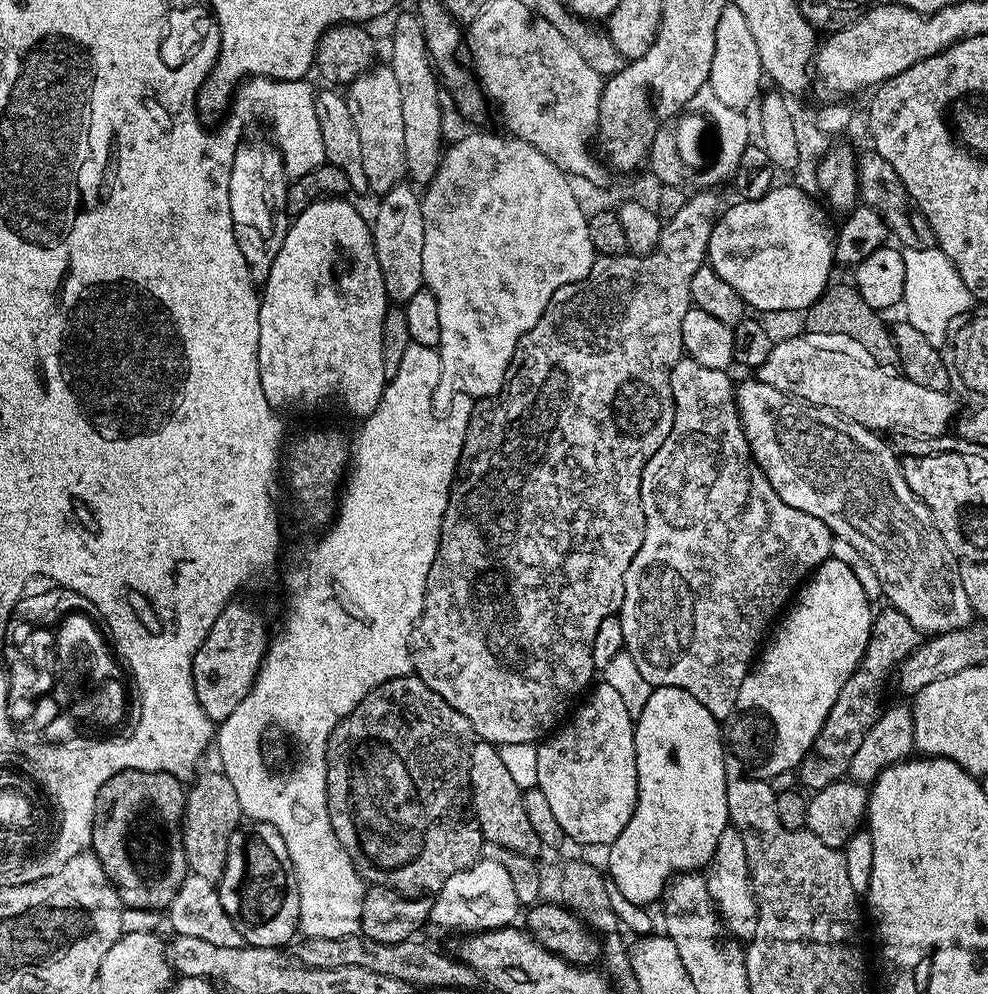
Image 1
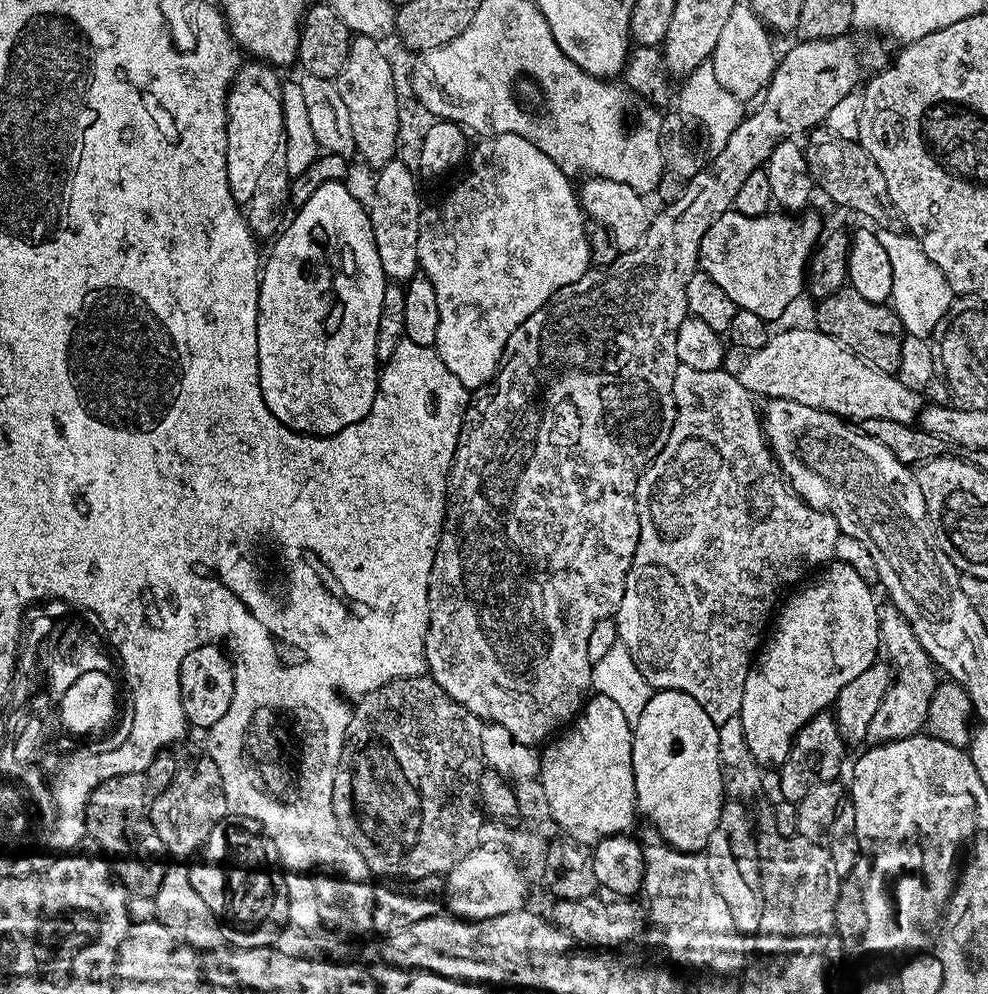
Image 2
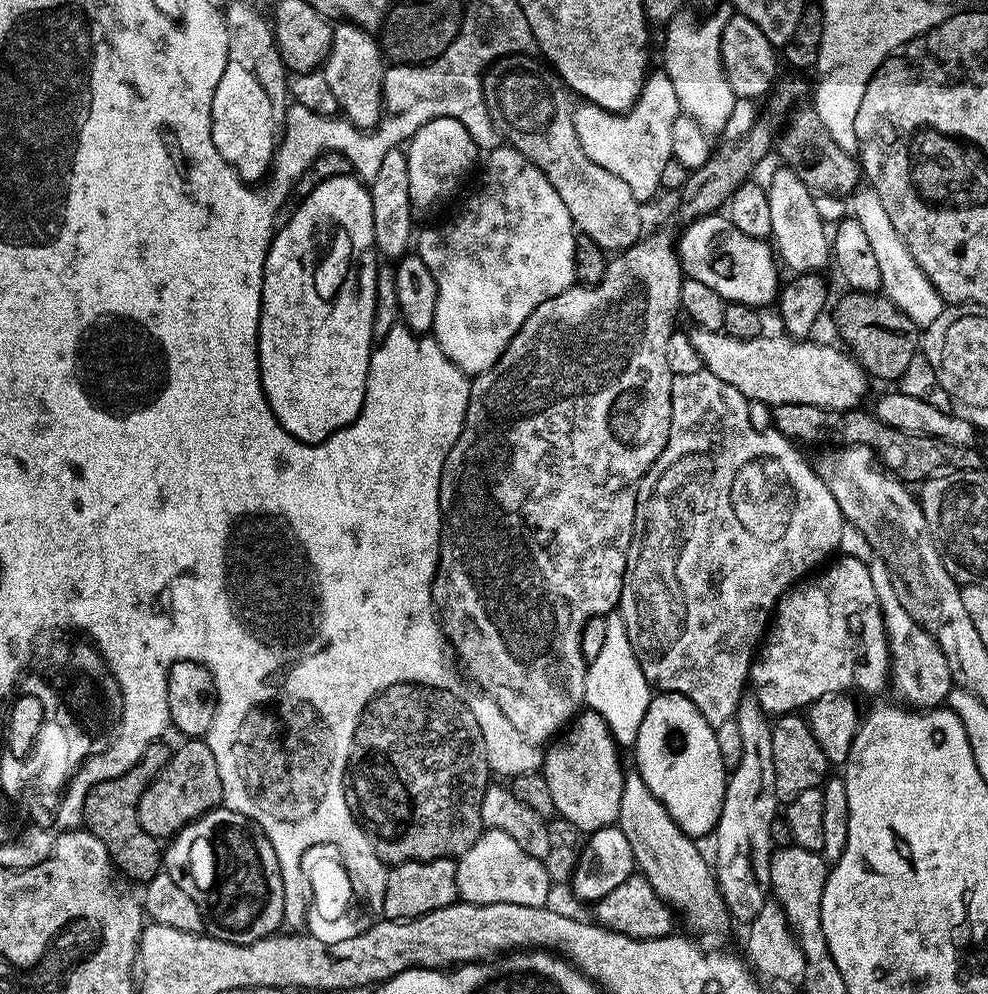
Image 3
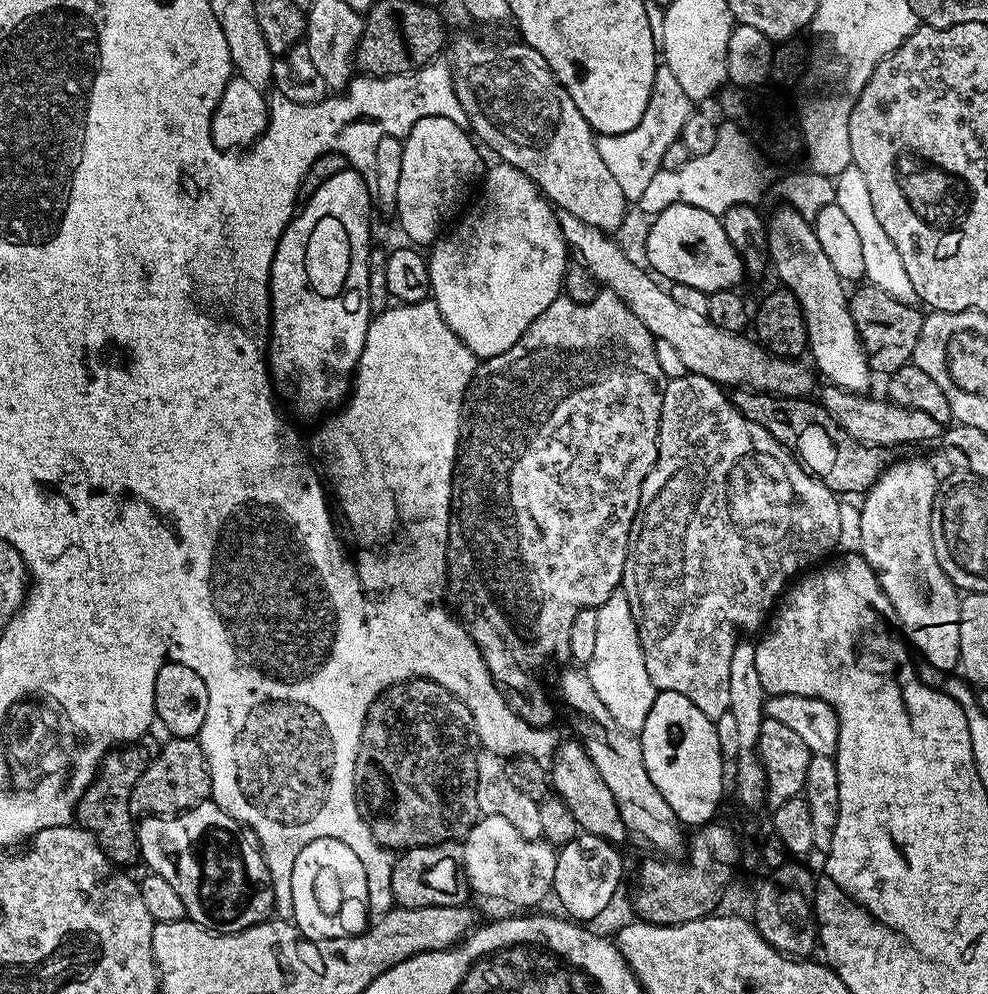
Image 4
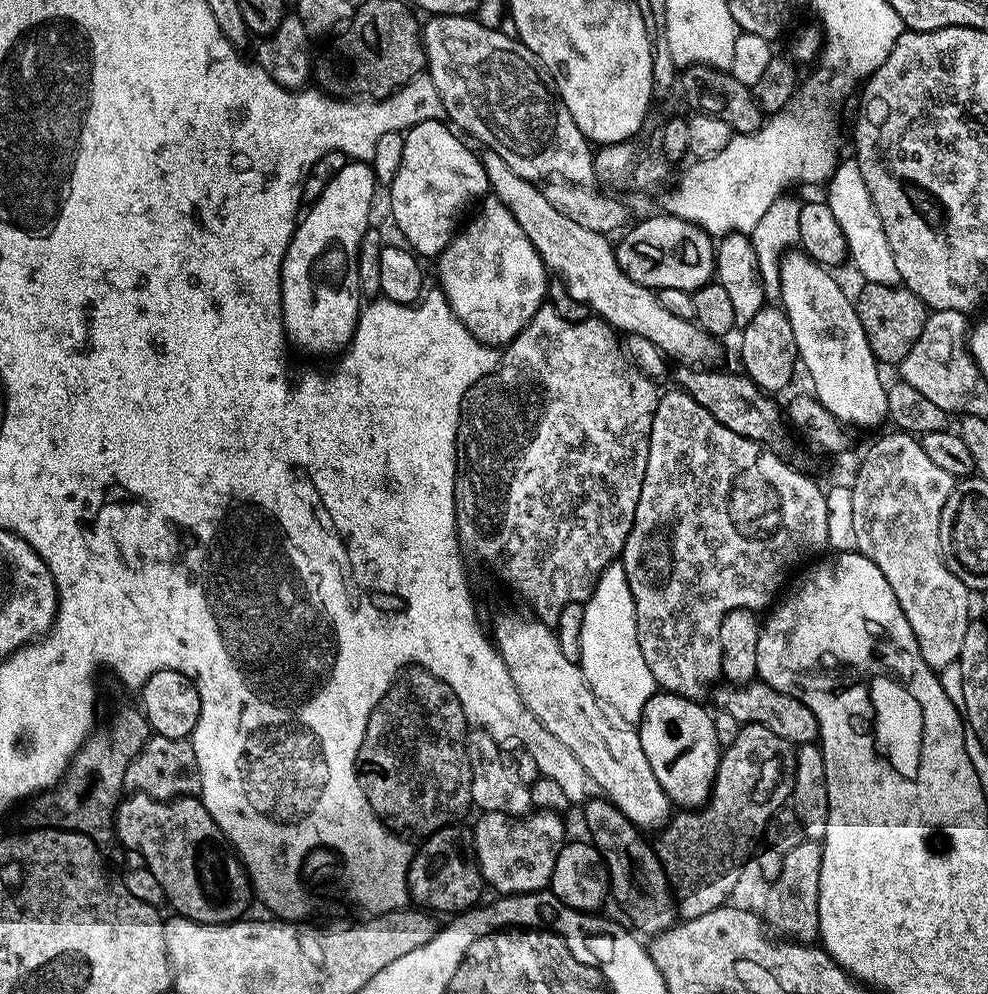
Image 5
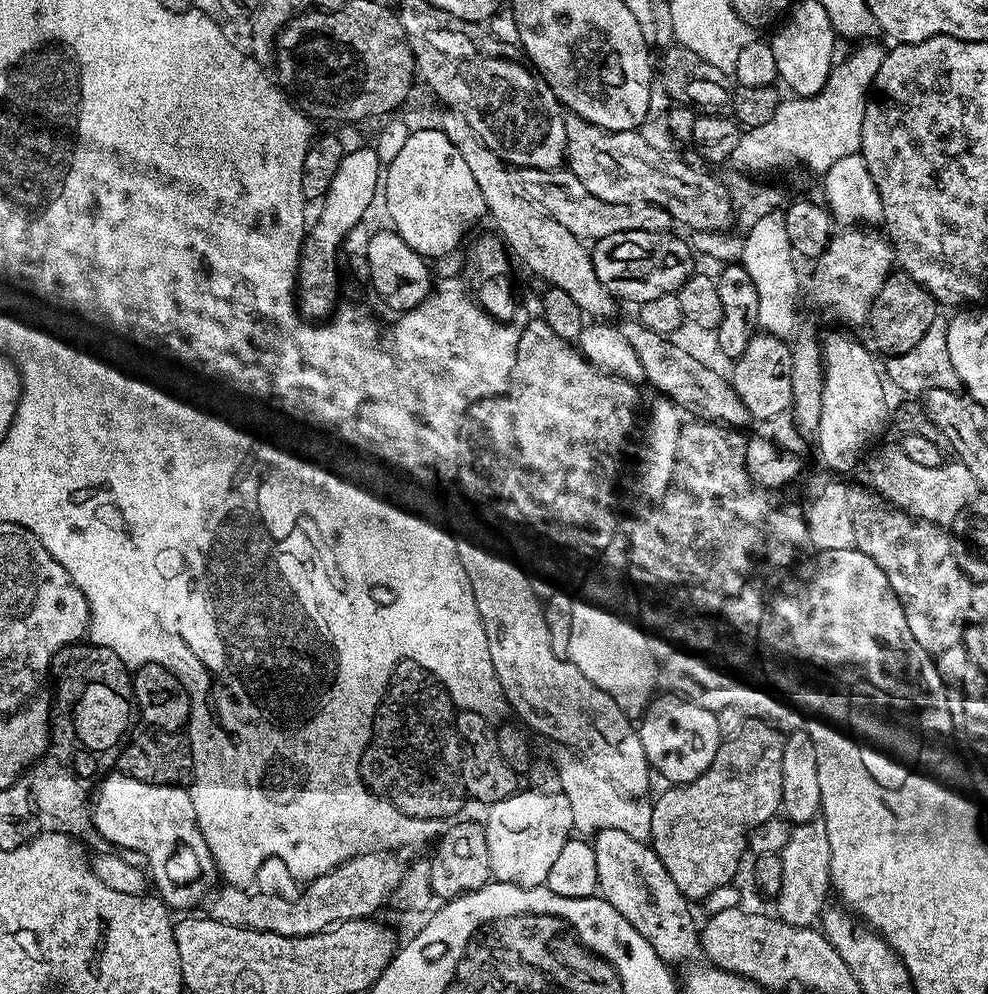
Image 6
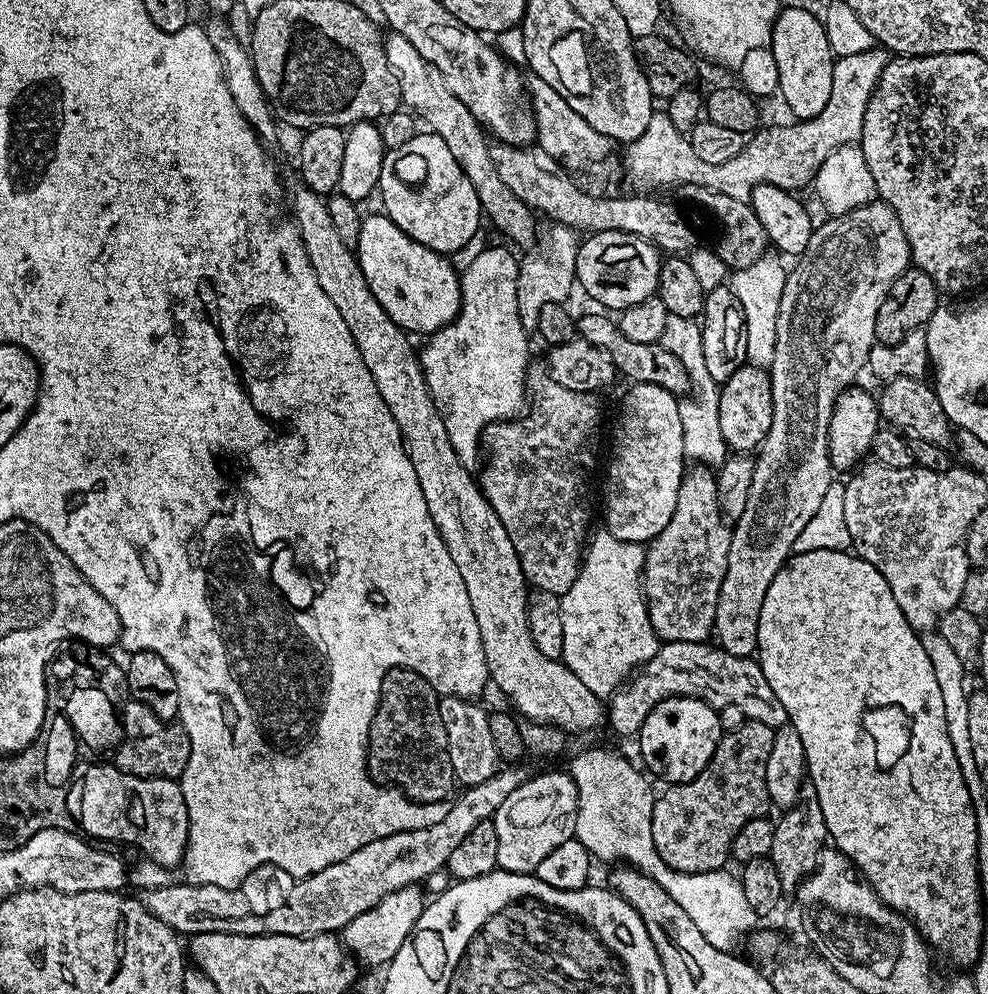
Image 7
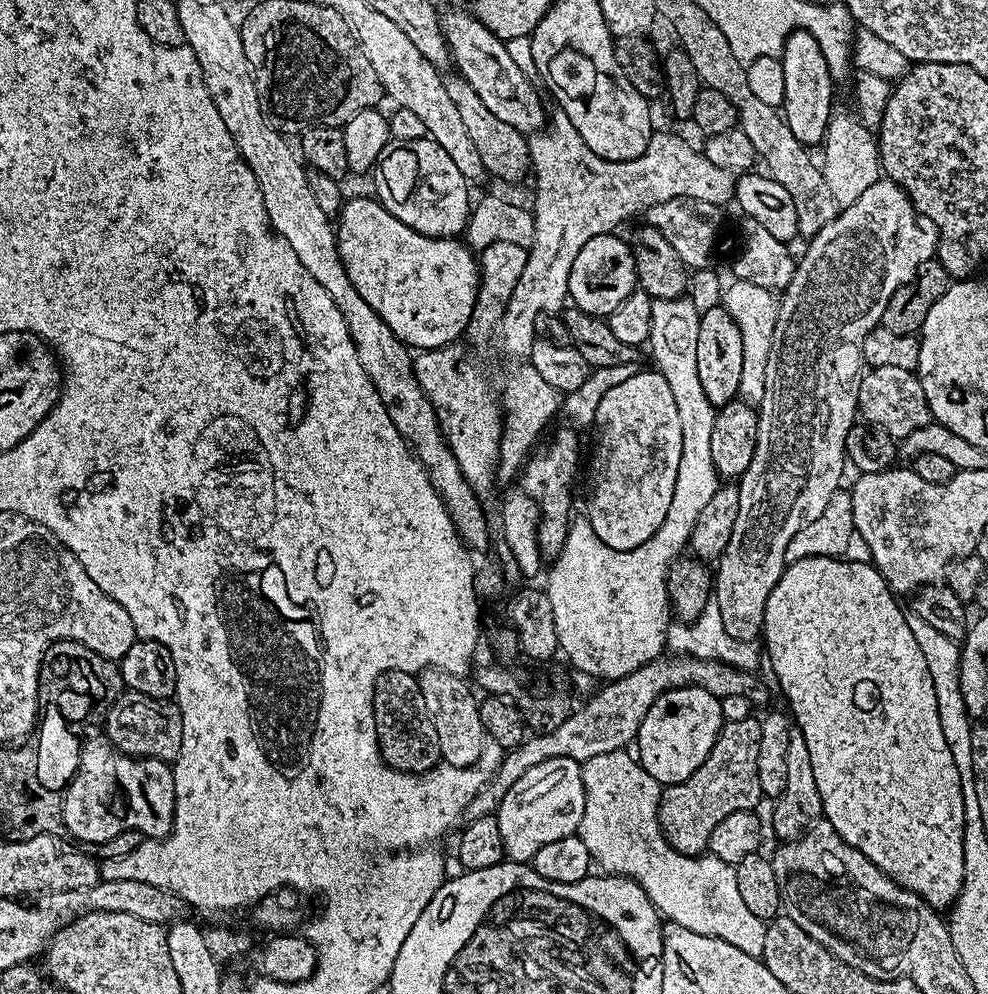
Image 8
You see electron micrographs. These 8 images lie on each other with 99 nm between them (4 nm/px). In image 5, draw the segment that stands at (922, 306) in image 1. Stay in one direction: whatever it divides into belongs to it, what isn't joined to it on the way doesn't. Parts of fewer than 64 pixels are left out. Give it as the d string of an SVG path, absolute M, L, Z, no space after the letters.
M854 166L837 167L826 184L828 209L838 218L838 226L842 226L842 234L848 243L850 264L857 268L869 284L900 284L898 266L894 266L894 254L890 250L890 242L886 242L886 234L882 230L882 222L876 213L870 190L866 190L866 182L862 179L862 170Z

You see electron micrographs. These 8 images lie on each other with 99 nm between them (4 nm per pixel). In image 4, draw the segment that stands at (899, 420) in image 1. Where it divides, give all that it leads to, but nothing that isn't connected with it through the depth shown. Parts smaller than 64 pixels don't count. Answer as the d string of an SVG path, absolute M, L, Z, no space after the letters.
M560 212L558 219L564 242L575 255L576 252L580 255L577 256L579 263L584 265L597 284L613 292L639 318L652 337L670 342L691 375L710 378L721 386L736 384L732 386L753 392L771 392L773 396L804 398L811 393L808 391L812 388L813 373L808 373L800 365L802 363L795 359L777 358L755 339L747 340L747 335L718 330L718 326L709 322L707 316L678 306L671 291L667 287L659 288L653 273L643 267L640 269L612 241L611 235L599 232L569 212Z

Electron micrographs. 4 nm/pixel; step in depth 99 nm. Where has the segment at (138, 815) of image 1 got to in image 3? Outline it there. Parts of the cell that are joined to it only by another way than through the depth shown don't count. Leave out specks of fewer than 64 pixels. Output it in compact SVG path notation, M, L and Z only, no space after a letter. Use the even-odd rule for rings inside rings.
M159 739L144 748L142 758L126 774L118 774L118 778L110 778L106 782L98 782L82 797L84 804L84 824L87 831L95 834L108 848L113 864L129 881L153 880L162 864L162 848L157 837L146 834L138 822L137 802L142 798L146 786L160 773L162 766L172 760L173 749L164 745ZM125 872L125 873L124 873ZM128 876L129 877L128 877ZM132 879L132 880L131 880Z

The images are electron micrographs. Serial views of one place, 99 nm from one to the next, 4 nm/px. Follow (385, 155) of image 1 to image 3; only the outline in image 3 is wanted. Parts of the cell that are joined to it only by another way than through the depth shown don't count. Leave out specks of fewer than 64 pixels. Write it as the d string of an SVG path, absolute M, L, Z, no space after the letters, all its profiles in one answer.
M337 23L332 30L330 54L324 60L322 71L343 119L348 120L355 128L375 129L384 111L384 74L386 71L377 37L369 29L357 24Z

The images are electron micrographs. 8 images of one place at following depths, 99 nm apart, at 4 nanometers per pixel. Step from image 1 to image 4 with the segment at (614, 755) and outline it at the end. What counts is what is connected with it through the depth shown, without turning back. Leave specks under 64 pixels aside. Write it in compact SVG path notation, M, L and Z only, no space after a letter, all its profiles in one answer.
M571 738L557 743L556 755L550 761L550 788L562 802L570 808L574 818L580 823L581 829L589 836L597 836L603 840L620 846L626 840L628 831L618 814L618 806L614 802L614 794L610 794L610 786L602 782L602 774L590 762L583 744L579 739Z

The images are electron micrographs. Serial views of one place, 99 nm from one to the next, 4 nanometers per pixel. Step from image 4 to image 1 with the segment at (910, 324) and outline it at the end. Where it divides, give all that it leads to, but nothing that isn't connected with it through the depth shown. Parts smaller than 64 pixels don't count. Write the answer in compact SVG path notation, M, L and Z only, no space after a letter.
M851 283L835 284L825 288L824 293L803 313L803 331L814 334L846 334L846 338L854 338L854 342L870 350L878 363L885 366L899 365L898 350L892 341L889 325L884 325L884 320L880 317L883 315L871 308Z

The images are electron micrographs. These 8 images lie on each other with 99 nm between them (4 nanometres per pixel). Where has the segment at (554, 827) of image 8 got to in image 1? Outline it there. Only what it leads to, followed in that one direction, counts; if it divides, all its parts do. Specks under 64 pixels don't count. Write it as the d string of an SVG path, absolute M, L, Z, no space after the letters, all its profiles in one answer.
M481 858L466 870L446 878L438 895L432 900L431 923L440 928L461 928L461 933L471 934L489 928L506 928L517 923L516 915L522 912L518 902L518 894L514 894L514 882L510 882L510 874L506 874L506 866L502 866L494 858Z

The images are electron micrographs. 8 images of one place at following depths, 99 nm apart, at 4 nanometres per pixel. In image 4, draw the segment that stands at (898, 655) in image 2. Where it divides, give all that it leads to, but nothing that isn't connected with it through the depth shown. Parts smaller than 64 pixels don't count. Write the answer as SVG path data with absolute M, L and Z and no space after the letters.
M900 460L897 464L889 463L881 472L880 477L876 479L871 488L868 489L863 497L864 504L859 505L860 517L862 518L862 546L859 555L864 557L865 562L876 571L878 582L882 586L882 590L886 594L888 601L892 603L895 623L898 625L899 631L902 633L905 641L910 645L911 651L914 653L915 659L918 661L918 675L926 684L935 685L937 683L936 676L939 678L947 677L949 674L957 671L960 662L960 639L958 638L958 626L960 625L960 597L955 584L952 583L947 574L938 566L938 558L934 554L934 538L932 537L932 511L934 510L934 498L936 497L936 489L938 487L938 475L924 460Z

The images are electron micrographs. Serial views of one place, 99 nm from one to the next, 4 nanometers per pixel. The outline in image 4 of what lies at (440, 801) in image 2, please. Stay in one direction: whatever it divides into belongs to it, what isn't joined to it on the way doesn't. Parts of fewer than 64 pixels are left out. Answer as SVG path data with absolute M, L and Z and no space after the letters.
M403 680L401 684L390 686L386 691L379 693L366 714L358 758L354 766L354 782L356 783L358 810L364 815L365 822L370 826L370 834L374 834L380 847L389 850L407 850L450 842L451 840L463 841L467 837L468 831L476 825L477 820L481 817L478 810L478 794L476 793L476 758L480 751L480 735L474 726L472 709L467 708L463 701L454 694L450 694L450 690L446 690L438 682L433 680Z

